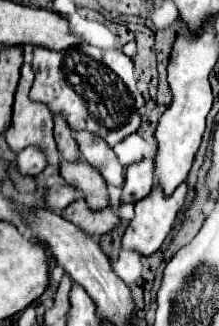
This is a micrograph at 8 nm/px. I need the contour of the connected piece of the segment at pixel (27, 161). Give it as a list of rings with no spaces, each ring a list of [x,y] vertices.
[[[29,146],[21,150],[21,154],[17,154],[17,170],[23,176],[37,176],[45,166],[45,154],[41,154],[41,150],[35,146]]]

